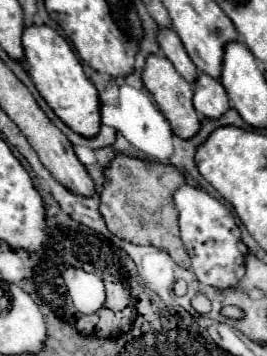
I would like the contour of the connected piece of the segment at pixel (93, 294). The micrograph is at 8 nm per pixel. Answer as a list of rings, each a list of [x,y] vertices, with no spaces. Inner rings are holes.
[[[63,261],[63,281],[69,297],[73,299],[75,309],[81,315],[93,315],[105,307],[107,301],[105,283],[95,273],[83,271]]]

